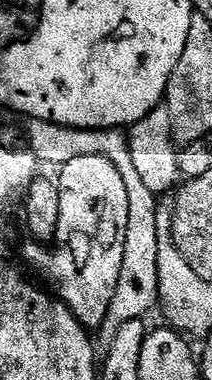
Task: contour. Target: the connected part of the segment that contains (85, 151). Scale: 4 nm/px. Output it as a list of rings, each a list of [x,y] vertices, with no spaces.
[[[31,118],[25,123],[24,131],[28,137],[29,149],[36,153],[39,163],[54,164],[53,167],[58,168],[81,156],[102,156],[114,163],[126,183],[126,196],[130,196],[130,220],[126,220],[126,248],[122,256],[122,272],[118,276],[118,288],[114,292],[114,300],[110,300],[106,320],[98,328],[98,338],[100,334],[104,344],[111,344],[114,336],[118,336],[118,331],[122,329],[122,324],[130,324],[130,320],[139,318],[147,319],[148,313],[157,309],[160,300],[156,211],[158,196],[150,192],[142,176],[138,176],[127,133],[121,129],[76,129],[73,126]]]

